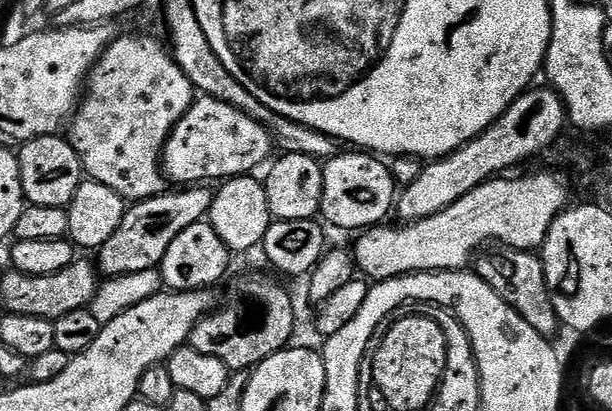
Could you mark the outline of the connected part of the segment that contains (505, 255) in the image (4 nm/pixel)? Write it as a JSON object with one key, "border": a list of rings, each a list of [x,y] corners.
{"border":[[[501,246],[499,249],[484,249],[475,256],[474,274],[482,277],[498,297],[502,297],[516,310],[522,318],[538,333],[552,337],[562,324],[552,304],[552,296],[548,294],[548,282],[544,276],[544,261],[539,254],[530,251],[519,251],[513,247]]]}

